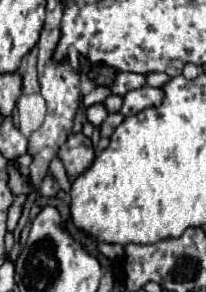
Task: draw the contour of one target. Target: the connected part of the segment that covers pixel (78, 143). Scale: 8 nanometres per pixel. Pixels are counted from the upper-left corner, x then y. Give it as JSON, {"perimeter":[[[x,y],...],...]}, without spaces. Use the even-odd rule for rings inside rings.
{"perimeter":[[[79,132],[69,136],[67,142],[59,148],[59,158],[65,164],[69,182],[73,182],[77,176],[81,176],[81,172],[89,170],[89,164],[93,164],[95,148],[91,140]]]}

